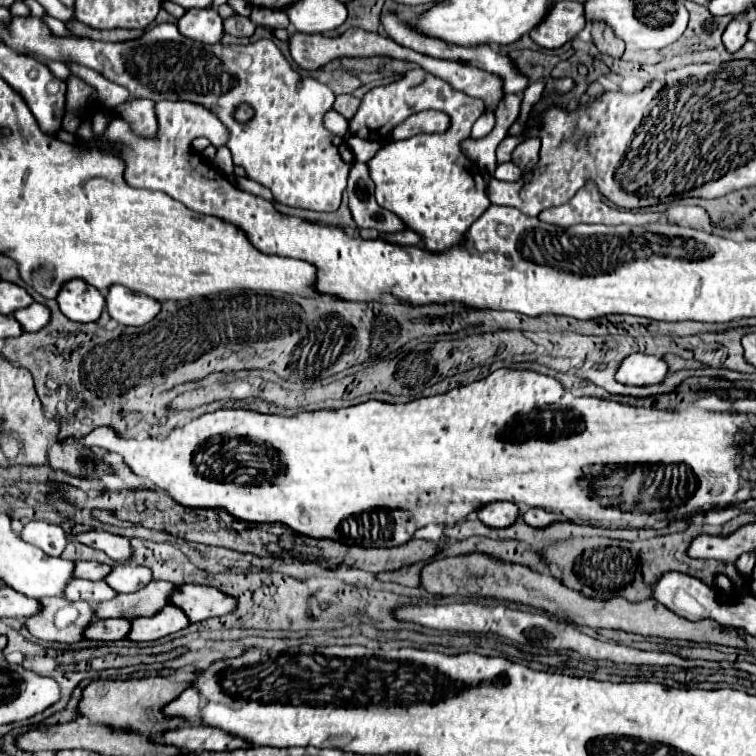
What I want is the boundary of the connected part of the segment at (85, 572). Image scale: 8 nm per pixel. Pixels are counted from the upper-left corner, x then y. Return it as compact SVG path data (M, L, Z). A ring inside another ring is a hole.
M75 562L75 578L103 580L111 572L111 566L101 562Z

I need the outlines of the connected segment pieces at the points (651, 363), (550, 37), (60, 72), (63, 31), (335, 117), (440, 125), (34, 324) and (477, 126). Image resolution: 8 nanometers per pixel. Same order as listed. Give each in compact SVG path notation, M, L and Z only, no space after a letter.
M629 354L619 362L615 380L629 386L647 386L657 384L667 376L667 364L663 358L649 356L649 354Z
M555 2L539 28L531 30L529 38L543 48L559 48L569 42L585 26L581 2Z
M38 58L37 60L45 64L47 67L49 67L49 70L51 70L51 73L55 77L61 80L66 80L71 75L71 72L67 68L67 66L65 66L61 62L49 61L49 60L45 60L44 58Z
M48 14L43 17L43 22L57 36L69 36L72 34L63 22Z
M331 108L327 116L323 116L323 126L341 138L349 132L349 122L335 108Z
M425 110L425 112L419 112L411 118L407 118L403 124L399 124L391 136L393 140L403 140L403 138L411 138L415 134L435 134L435 132L447 132L447 126L451 126L451 120L447 118L447 114L443 112L435 112L435 110Z
M33 302L31 306L27 306L23 310L17 310L11 316L15 316L21 322L25 332L37 332L43 326L47 326L47 322L51 318L51 310L47 310L47 306L43 306L39 302Z
M485 112L475 124L473 124L473 130L471 130L471 138L481 138L481 136L487 136L493 128L493 112Z

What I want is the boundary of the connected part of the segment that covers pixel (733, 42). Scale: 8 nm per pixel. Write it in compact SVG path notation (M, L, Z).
M733 20L727 26L727 30L723 34L723 44L725 44L727 52L733 54L747 42L747 30L749 30L749 24L747 22L737 22L737 20Z

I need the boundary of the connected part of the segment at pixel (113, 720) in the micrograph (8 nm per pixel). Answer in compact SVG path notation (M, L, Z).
M131 678L131 680L93 680L83 688L81 700L77 704L79 716L89 722L99 722L105 726L115 726L123 730L135 730L135 734L161 734L169 728L183 724L181 720L165 718L161 708L177 698L187 682L169 682L167 678Z

